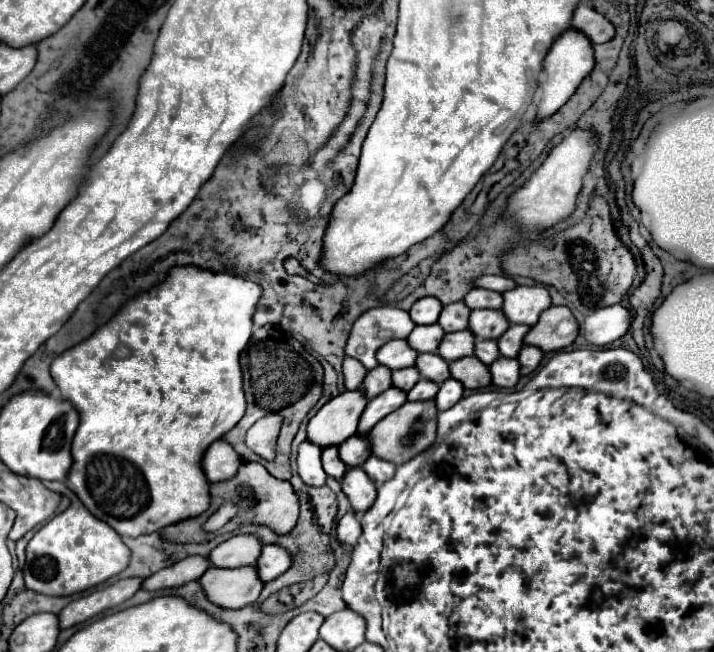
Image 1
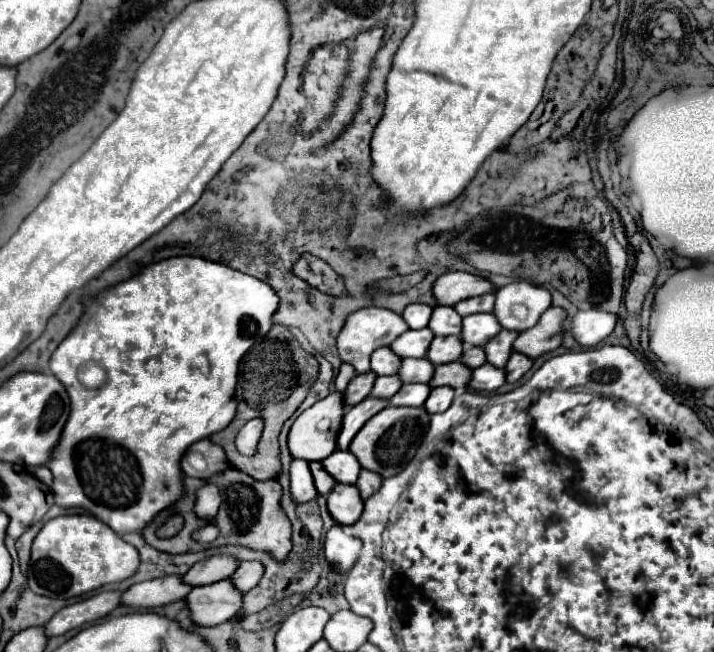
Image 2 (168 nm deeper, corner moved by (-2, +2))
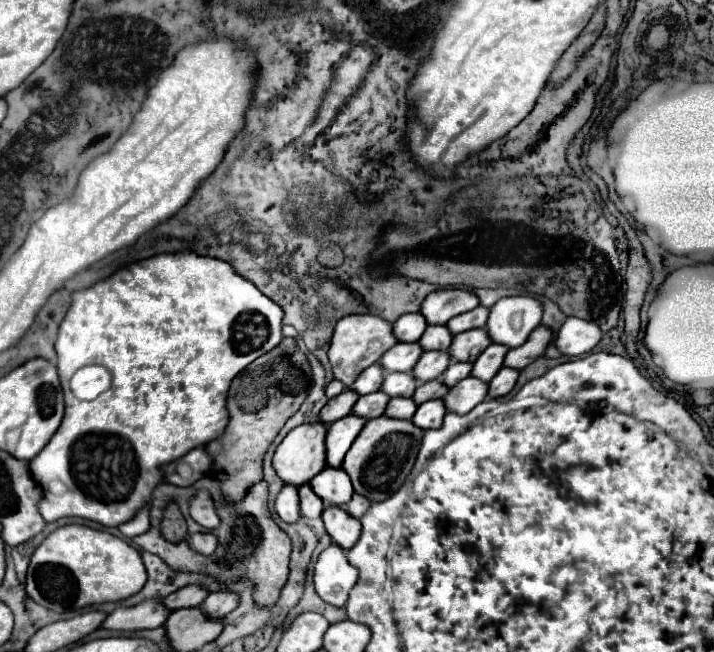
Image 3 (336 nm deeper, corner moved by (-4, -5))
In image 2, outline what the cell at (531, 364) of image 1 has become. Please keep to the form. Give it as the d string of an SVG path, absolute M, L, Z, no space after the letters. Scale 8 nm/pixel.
M512 353L504 371L506 371L506 383L516 383L528 369L532 367L532 359L520 353Z

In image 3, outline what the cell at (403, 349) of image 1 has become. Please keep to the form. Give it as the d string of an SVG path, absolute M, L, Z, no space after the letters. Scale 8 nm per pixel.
M372 364L370 368L366 368L356 378L356 382L352 384L352 390L356 390L360 396L362 394L370 394L370 392L380 390L382 388L382 382L384 382L384 368L380 364Z

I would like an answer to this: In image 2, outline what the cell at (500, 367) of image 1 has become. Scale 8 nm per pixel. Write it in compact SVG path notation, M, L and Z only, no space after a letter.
M484 363L476 371L472 371L472 377L470 377L470 381L468 381L466 387L470 391L486 391L486 393L492 393L500 385L504 385L504 371L492 367L490 363Z

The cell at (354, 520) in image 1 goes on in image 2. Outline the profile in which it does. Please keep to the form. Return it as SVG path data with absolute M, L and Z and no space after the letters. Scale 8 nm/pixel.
M334 525L326 533L324 555L326 555L326 561L330 563L330 567L334 567L334 571L348 573L352 569L352 565L358 561L360 547L362 547L360 541L350 537L350 535L346 535L344 527Z

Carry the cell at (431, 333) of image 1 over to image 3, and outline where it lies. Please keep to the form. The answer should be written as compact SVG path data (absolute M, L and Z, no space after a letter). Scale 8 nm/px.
M398 342L382 356L380 364L388 372L412 372L422 352L424 350L418 342Z

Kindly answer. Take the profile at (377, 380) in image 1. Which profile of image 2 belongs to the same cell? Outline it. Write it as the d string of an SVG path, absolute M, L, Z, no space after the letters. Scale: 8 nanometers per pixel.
M364 373L364 375L356 375L348 387L344 389L344 405L346 407L352 407L356 403L360 403L362 399L366 399L372 391L372 385L374 385L374 379L376 375L374 373Z

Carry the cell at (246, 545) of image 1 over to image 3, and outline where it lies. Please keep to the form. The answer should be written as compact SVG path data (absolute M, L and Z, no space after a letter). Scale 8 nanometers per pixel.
M190 584L190 586L184 586L176 592L172 592L170 596L166 596L162 602L166 604L166 608L170 608L172 612L176 608L194 608L194 606L202 606L202 602L206 600L210 592L200 586L200 584Z

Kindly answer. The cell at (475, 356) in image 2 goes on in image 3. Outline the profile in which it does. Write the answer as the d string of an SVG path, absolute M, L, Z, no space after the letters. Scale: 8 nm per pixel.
M452 362L450 368L442 376L442 382L446 386L454 386L460 380L464 380L466 376L470 376L470 372L472 372L472 362Z

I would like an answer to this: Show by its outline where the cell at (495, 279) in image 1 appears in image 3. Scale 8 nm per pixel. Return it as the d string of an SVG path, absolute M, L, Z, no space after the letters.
M446 288L436 290L426 296L422 302L422 316L426 316L428 324L446 324L450 318L474 310L480 304L478 296L472 290Z

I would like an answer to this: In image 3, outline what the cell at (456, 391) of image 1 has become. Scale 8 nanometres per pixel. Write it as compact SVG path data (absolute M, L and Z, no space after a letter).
M430 400L430 402L424 402L422 406L418 406L418 410L414 414L414 424L418 424L424 430L440 428L444 414L446 414L444 402L442 400Z

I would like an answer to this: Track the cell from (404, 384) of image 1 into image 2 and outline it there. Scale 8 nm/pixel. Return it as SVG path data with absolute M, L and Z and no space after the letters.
M390 375L390 377L376 377L370 397L390 399L400 387L402 387L402 383L400 383L400 377L396 377L396 375Z

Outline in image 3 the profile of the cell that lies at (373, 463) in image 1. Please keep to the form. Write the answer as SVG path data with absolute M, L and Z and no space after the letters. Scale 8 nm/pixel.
M354 494L352 500L350 500L350 504L346 504L346 510L348 510L352 516L360 518L360 516L370 508L370 504L372 504L372 502L370 502L366 496L362 496L362 494Z

